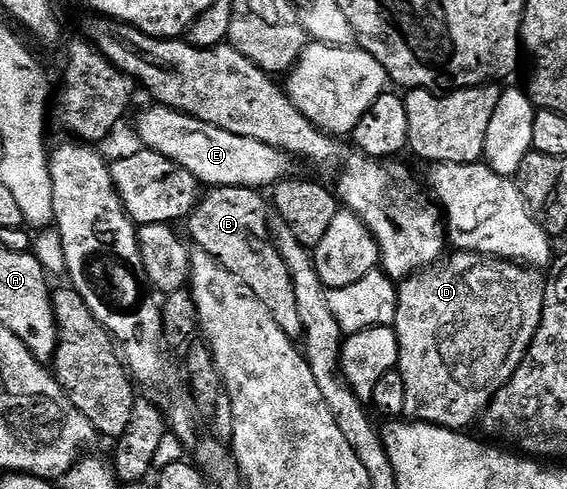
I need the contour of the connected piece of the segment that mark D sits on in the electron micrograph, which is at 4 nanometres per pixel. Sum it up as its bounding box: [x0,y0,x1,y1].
[394,252,545,432]

